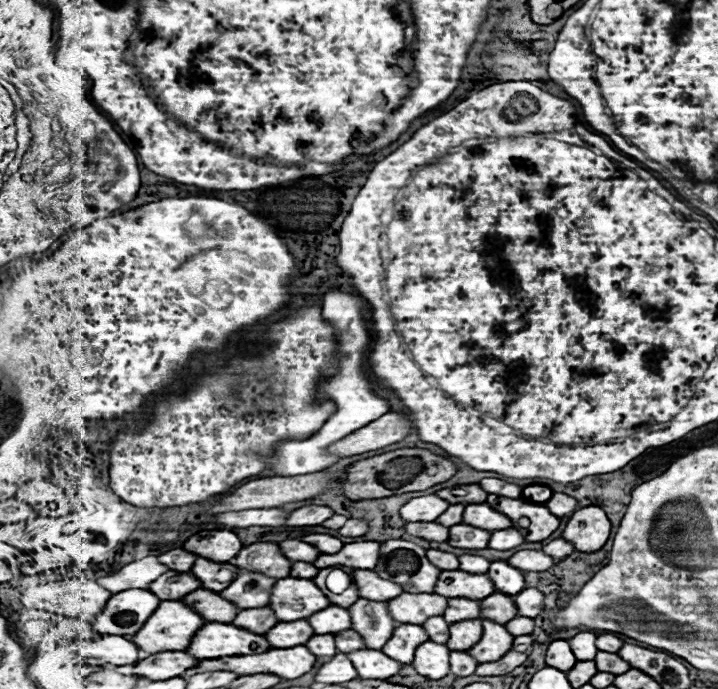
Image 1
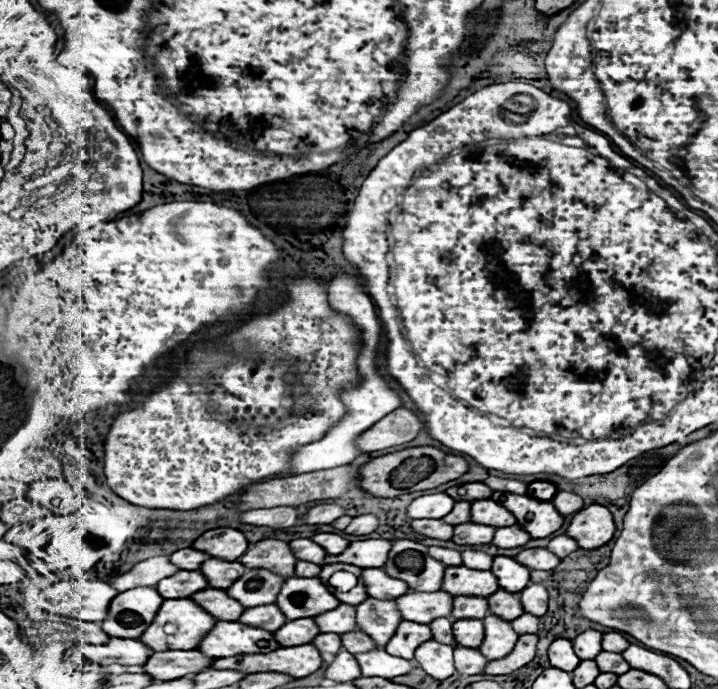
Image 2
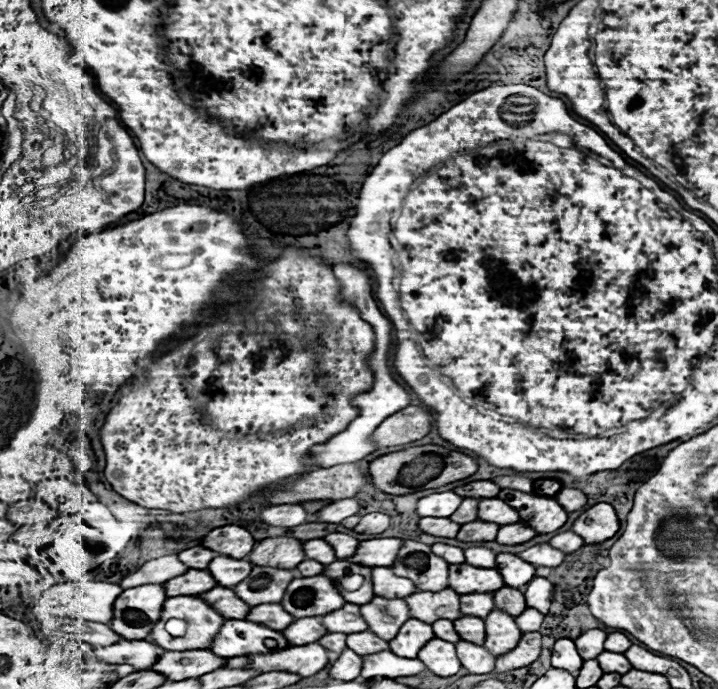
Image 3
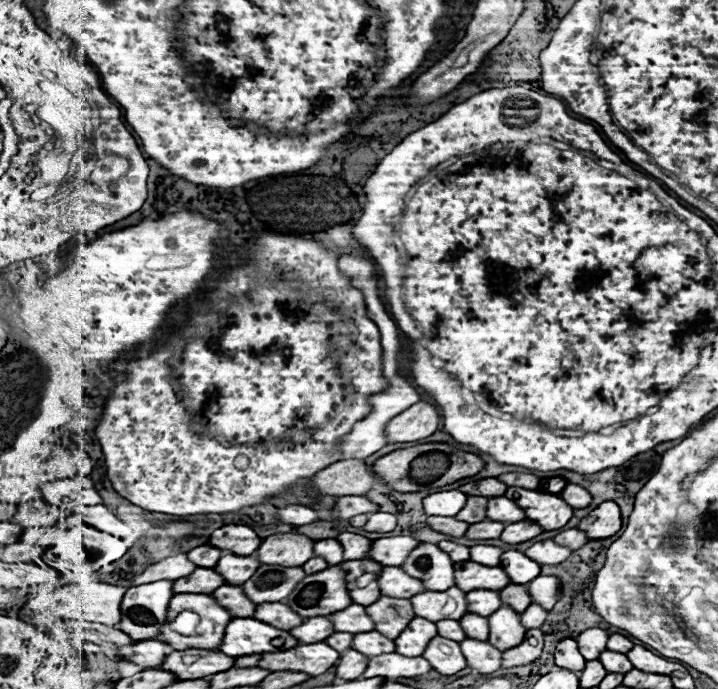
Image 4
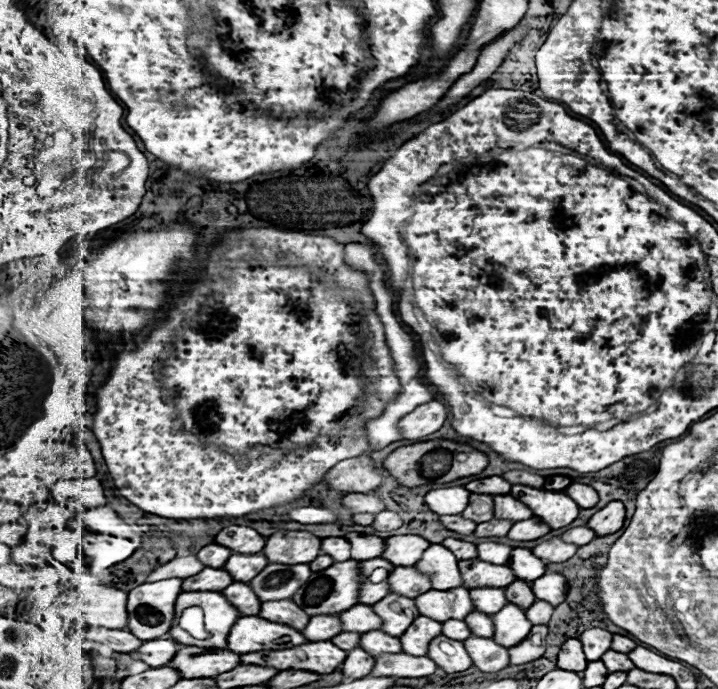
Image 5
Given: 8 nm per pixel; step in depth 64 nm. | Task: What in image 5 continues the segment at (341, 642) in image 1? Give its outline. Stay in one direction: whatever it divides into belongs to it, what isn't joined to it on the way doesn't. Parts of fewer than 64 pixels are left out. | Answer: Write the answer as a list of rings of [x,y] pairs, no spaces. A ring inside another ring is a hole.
[[[372,630],[372,632],[362,634],[360,648],[370,652],[372,656],[376,656],[376,654],[382,654],[382,652],[396,654],[396,652],[402,650],[402,644],[400,644],[400,640],[396,636],[388,636],[382,630]]]

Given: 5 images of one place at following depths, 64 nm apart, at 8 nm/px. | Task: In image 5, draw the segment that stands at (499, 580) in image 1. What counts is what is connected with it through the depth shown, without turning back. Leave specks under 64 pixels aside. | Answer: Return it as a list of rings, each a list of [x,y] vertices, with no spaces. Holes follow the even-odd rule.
[[[514,548],[508,566],[516,570],[518,580],[522,578],[524,582],[532,582],[536,576],[542,576],[546,572],[546,562],[538,556],[532,556],[532,550],[528,548]]]

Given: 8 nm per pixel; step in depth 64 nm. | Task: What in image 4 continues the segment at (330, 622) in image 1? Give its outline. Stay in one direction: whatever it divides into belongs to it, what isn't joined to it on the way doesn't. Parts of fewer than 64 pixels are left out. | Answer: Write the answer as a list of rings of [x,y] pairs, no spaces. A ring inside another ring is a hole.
[[[350,604],[346,610],[334,612],[328,618],[334,622],[336,632],[360,634],[360,632],[374,630],[374,620],[364,612],[364,606],[360,604]]]

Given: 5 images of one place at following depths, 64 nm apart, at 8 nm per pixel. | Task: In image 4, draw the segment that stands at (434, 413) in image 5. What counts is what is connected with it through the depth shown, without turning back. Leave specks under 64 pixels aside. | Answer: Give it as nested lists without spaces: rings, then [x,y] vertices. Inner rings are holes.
[[[420,402],[390,420],[386,434],[388,442],[416,442],[434,434],[440,426],[440,408],[432,402]]]

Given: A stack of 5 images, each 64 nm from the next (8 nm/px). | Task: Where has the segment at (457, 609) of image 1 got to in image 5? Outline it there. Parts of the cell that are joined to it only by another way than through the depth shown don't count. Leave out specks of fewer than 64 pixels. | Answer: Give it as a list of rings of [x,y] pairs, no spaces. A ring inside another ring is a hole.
[[[472,588],[470,596],[476,610],[484,614],[496,614],[500,608],[504,608],[504,604],[508,604],[504,588]]]

